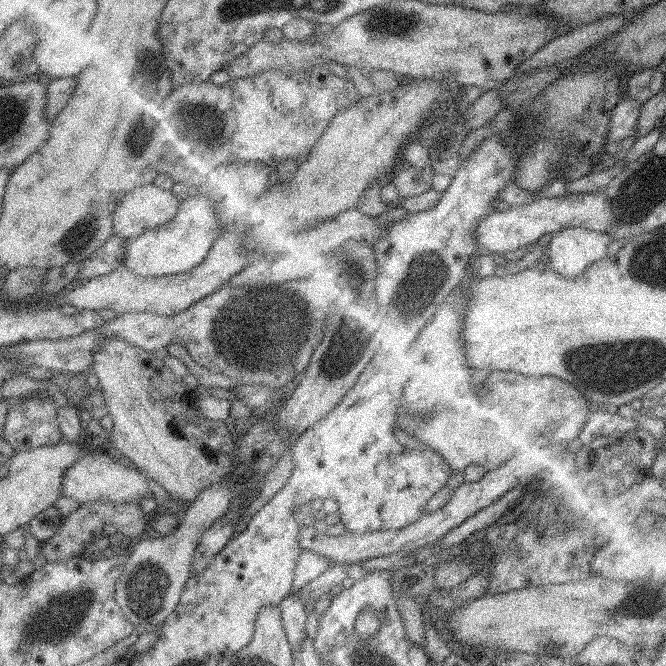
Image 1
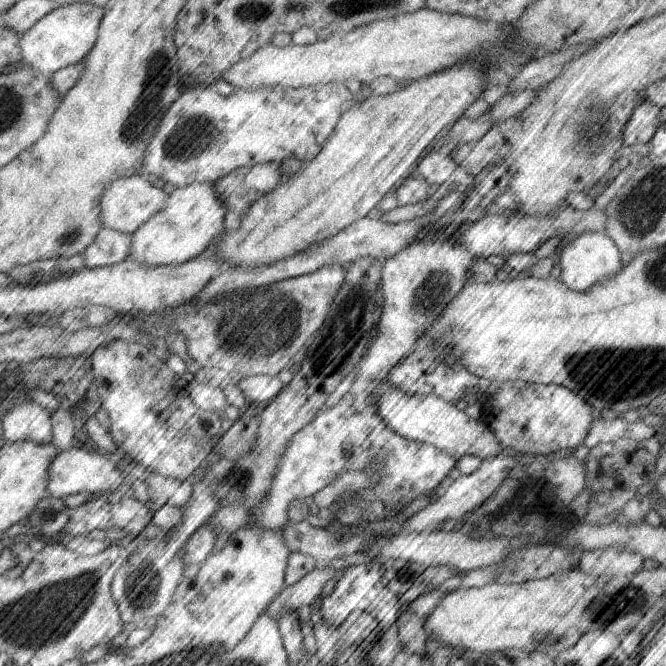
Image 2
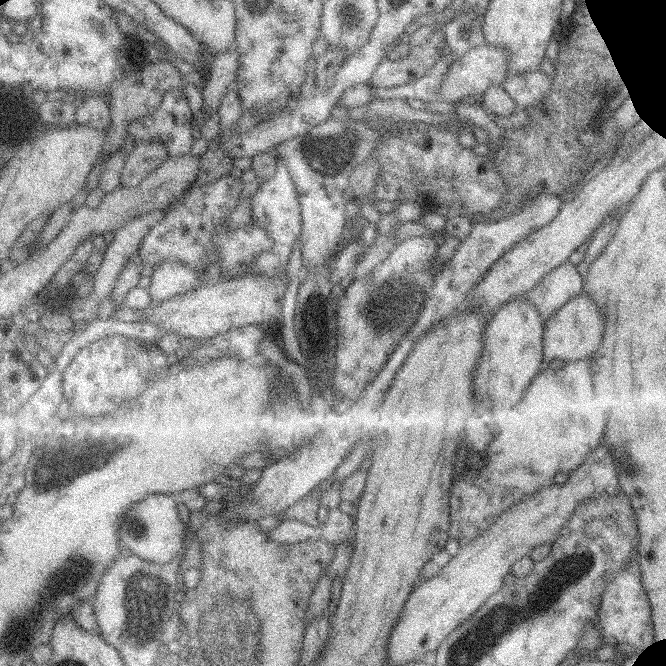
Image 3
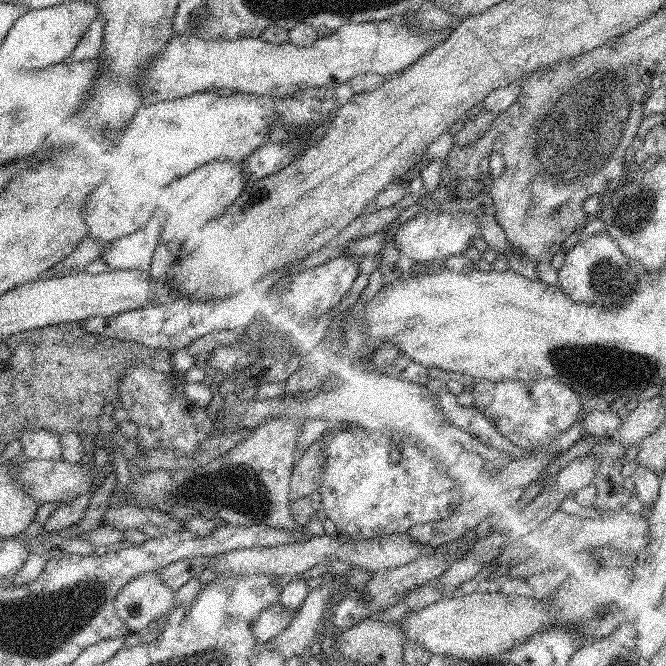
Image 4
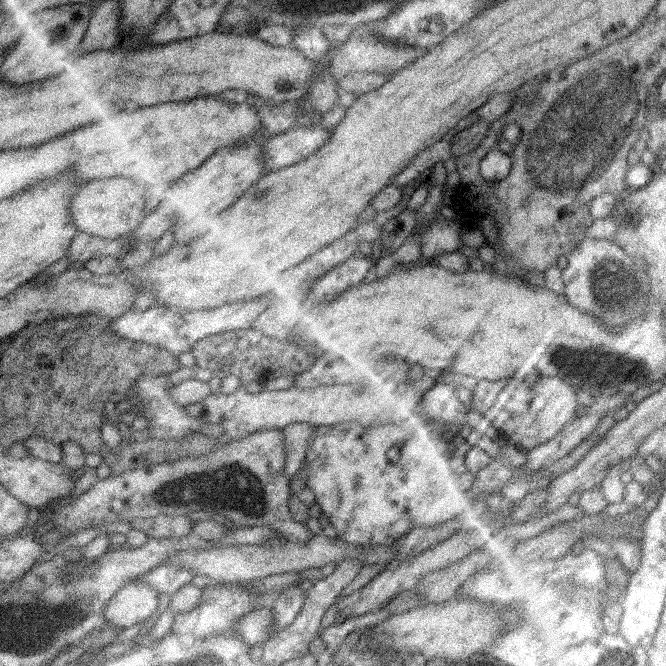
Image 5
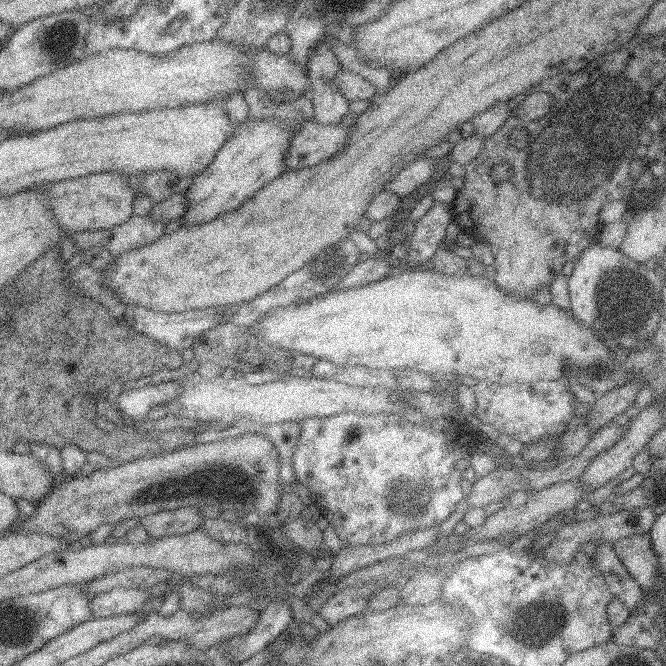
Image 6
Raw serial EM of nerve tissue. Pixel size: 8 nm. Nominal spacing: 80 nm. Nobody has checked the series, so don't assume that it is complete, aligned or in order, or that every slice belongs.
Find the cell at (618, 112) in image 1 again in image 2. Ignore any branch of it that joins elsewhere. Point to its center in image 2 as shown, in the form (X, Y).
(643, 119)

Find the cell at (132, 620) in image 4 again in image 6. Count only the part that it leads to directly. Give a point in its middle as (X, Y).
(116, 602)

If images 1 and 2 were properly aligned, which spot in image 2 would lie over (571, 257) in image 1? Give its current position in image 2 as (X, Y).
(578, 263)

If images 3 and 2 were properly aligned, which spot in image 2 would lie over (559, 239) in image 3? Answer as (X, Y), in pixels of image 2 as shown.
(86, 288)

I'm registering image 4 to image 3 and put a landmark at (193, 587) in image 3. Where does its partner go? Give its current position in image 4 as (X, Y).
(587, 192)

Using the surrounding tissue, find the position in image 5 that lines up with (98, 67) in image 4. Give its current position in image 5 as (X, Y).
(99, 68)

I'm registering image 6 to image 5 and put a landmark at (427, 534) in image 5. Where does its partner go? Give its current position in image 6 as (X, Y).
(423, 529)

